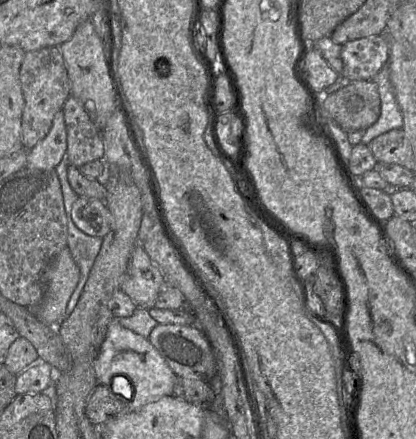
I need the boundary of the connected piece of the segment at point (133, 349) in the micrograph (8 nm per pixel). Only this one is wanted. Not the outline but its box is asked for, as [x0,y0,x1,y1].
[94,318,176,411]

